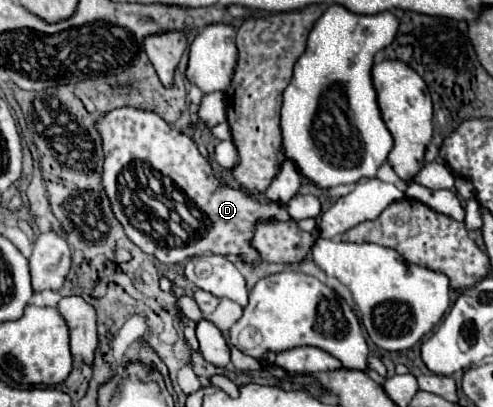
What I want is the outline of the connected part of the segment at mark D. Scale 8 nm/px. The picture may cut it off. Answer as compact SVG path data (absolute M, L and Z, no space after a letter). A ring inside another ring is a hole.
M127 105L117 107L117 109L101 115L95 123L95 129L101 135L103 153L105 153L105 163L103 163L103 171L101 171L101 185L103 185L107 197L111 201L111 207L113 207L113 213L115 213L117 221L123 225L125 235L137 247L141 247L147 255L153 255L155 259L159 259L165 265L175 265L175 263L185 261L185 257L195 257L195 255L203 255L203 253L241 255L249 265L253 265L259 259L259 253L251 247L251 237L253 237L257 219L265 219L265 221L269 221L269 219L287 221L289 219L287 209L281 203L255 201L241 189L221 187L219 181L213 175L213 169L211 169L209 161L199 153L195 141L191 137L187 137L185 133L167 125L167 121L161 119L161 115L157 115L155 111L135 109L135 107L127 107ZM149 171L155 171L163 177L169 177L175 183L175 187L179 187L185 193L185 197L195 203L197 211L201 213L197 229L171 229L169 221L159 217L159 213L155 213L155 209L147 201Z

